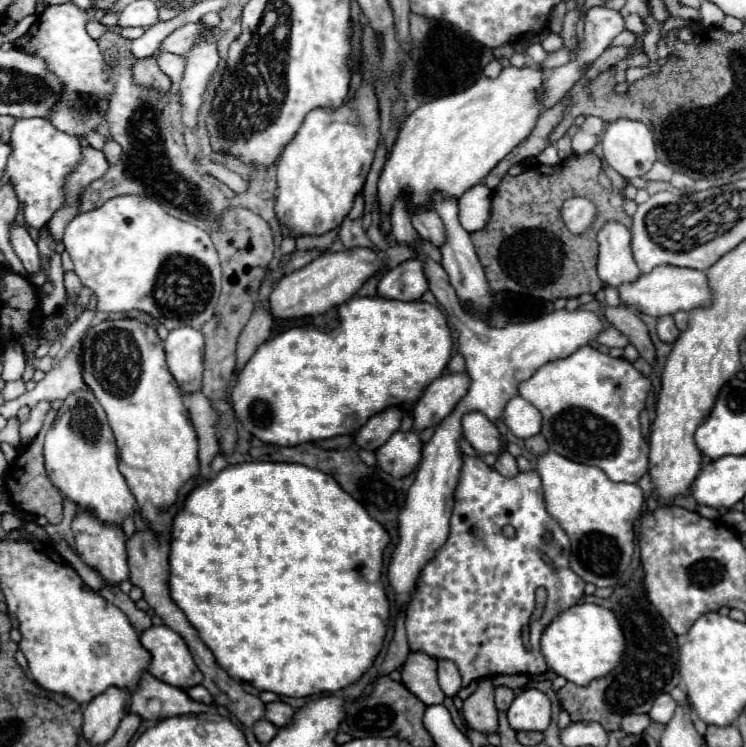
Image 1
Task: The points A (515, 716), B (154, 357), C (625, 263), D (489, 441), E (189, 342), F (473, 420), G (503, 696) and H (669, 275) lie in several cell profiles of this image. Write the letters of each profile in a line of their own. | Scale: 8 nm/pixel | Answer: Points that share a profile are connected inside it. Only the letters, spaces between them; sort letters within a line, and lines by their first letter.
A
B
C
D F
E
G
H

